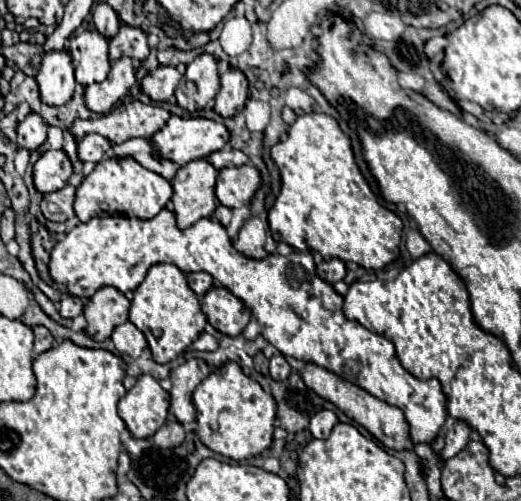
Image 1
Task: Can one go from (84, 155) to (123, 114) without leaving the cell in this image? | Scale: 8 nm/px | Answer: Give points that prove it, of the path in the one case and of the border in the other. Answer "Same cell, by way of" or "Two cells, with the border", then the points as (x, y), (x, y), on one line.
Two cells, with the border (78, 142), (83, 137), (85, 137), (85, 135), (97, 134), (101, 135), (101, 137), (104, 137), (105, 139), (108, 139), (112, 144)

